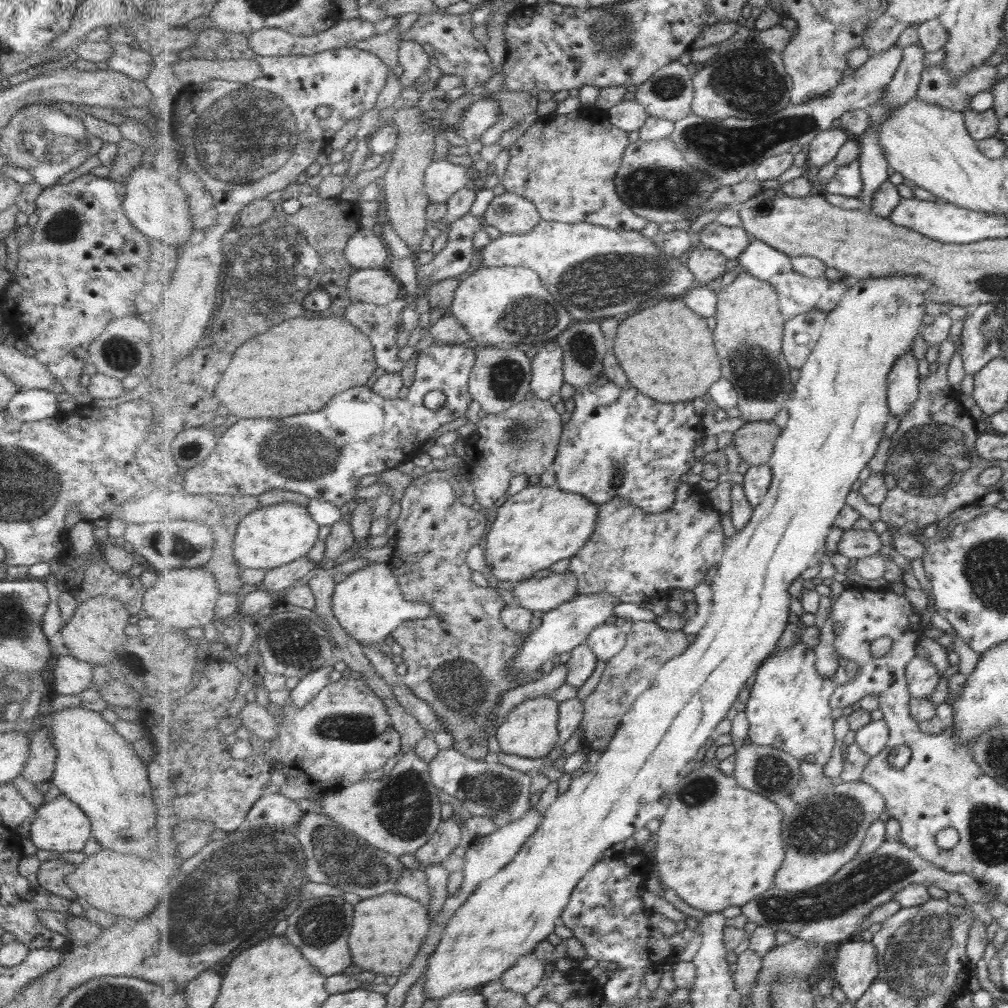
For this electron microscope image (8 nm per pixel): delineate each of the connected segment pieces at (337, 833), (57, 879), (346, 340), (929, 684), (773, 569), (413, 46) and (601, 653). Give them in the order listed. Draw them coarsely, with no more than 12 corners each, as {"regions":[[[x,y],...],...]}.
{"regions":[[[325,813],[297,835],[308,881],[361,898],[397,892],[406,869]],[[67,858],[44,859],[36,872],[41,889],[74,901],[64,876],[76,863]],[[343,317],[251,337],[216,388],[238,419],[317,412],[378,364]],[[917,655],[906,677],[911,696],[927,699],[942,676],[929,659]],[[929,277],[860,279],[800,369],[711,613],[519,854],[424,995],[553,934],[788,627],[884,446]],[[404,40],[399,60],[405,72],[401,85],[415,86],[415,80],[425,76],[431,58],[423,44]],[[626,627],[595,628],[585,643],[607,663],[623,652]]]}

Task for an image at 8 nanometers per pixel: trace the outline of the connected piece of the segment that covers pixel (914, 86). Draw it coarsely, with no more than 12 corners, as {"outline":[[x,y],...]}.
{"outline":[[925,50],[905,58],[882,99],[890,111],[919,97]]}

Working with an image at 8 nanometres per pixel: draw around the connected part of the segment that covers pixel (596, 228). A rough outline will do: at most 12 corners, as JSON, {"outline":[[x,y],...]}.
{"outline":[[542,219],[482,266],[535,269],[575,321],[695,286],[652,238]]}

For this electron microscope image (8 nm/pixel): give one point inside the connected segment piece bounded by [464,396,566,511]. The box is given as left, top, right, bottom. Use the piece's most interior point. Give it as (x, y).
(525, 439)

